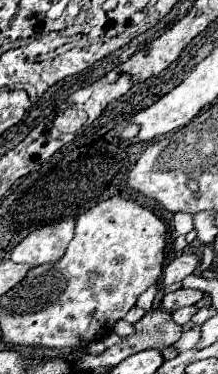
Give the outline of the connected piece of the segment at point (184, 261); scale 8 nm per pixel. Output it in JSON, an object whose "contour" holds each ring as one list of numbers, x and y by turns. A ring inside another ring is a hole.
{"contour":[[183,253,183,255,175,257,163,271,163,283,171,285,177,281,183,281,187,275,195,273,199,263,201,263,201,257,197,253]]}

